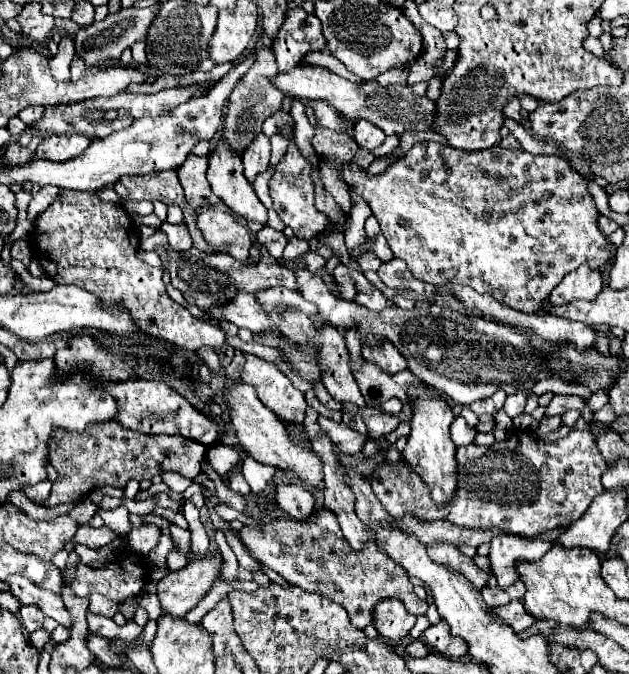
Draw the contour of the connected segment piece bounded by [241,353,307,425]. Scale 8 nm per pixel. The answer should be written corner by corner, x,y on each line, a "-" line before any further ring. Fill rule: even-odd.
245,353
241,381
253,385
261,403
265,403
265,407
269,407
279,419
297,425
303,423
307,409
305,397
273,363

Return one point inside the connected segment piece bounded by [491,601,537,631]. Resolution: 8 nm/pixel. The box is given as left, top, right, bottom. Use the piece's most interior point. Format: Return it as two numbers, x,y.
514,613

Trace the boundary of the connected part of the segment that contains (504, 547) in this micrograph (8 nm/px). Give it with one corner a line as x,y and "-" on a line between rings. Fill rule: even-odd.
495,535
491,539
491,569
497,575
497,585
507,589
515,581
519,581
517,575
517,563
521,559
525,561
537,561
545,551
551,549
553,543
541,541
541,539
525,539
519,535

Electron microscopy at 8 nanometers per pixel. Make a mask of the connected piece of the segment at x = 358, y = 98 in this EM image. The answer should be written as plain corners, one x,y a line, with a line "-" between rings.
297,65
289,73
273,75
273,85
277,89
281,89
283,95
299,97
303,101
325,99
327,103
333,103
335,109
343,111
351,119
363,117
363,119
379,125
385,131
385,135
393,135
393,133
403,135
403,131
429,129
429,125
433,123
433,117
435,117
433,101
429,101
427,97
413,95
407,85
387,85
387,87
383,87
377,81
357,85
357,83
351,83
351,81
327,71
325,67

